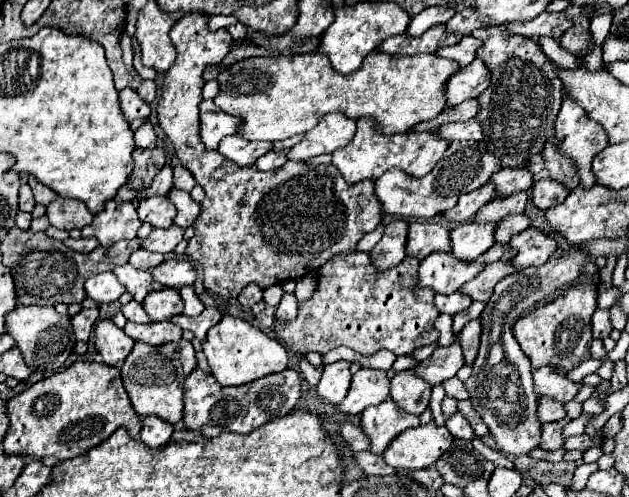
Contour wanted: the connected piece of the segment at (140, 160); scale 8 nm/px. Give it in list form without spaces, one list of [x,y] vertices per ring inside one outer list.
[[[135,148],[133,172],[119,188],[117,198],[123,202],[135,202],[145,188],[151,186],[155,174],[166,164],[166,154],[161,148]]]

